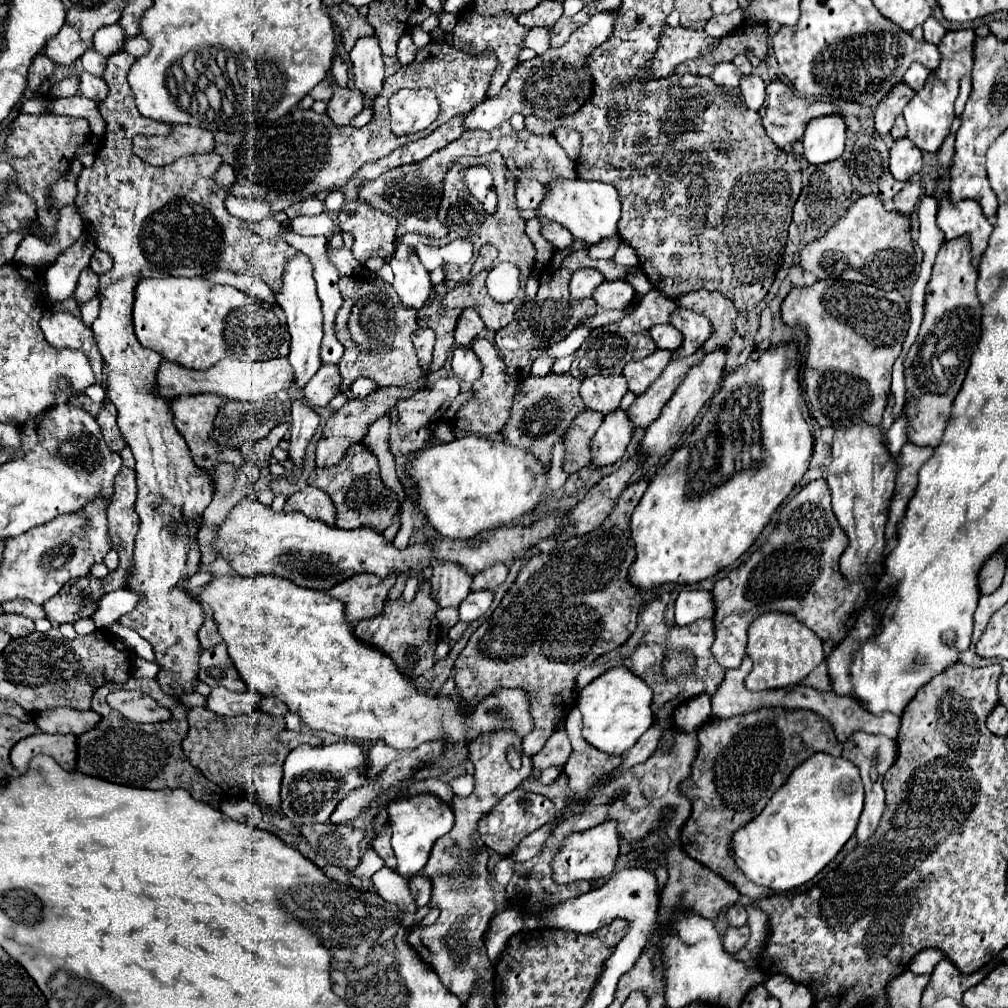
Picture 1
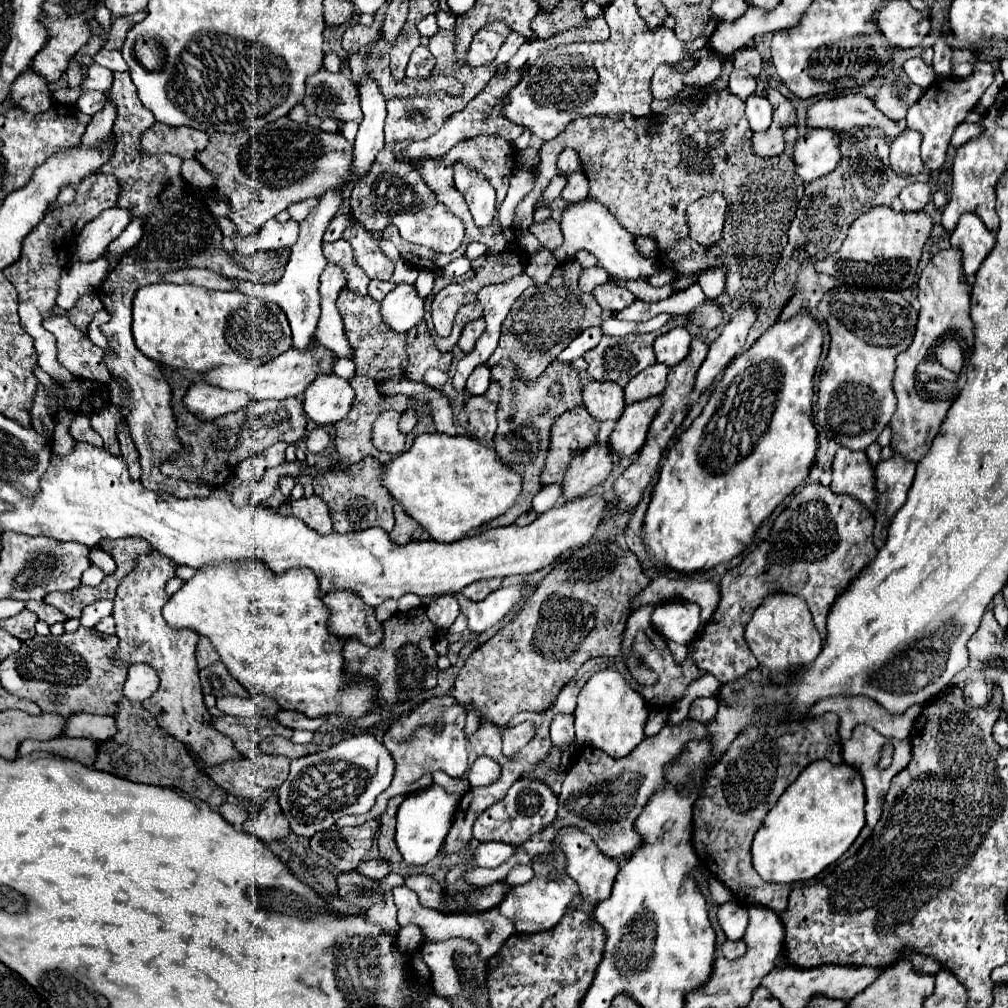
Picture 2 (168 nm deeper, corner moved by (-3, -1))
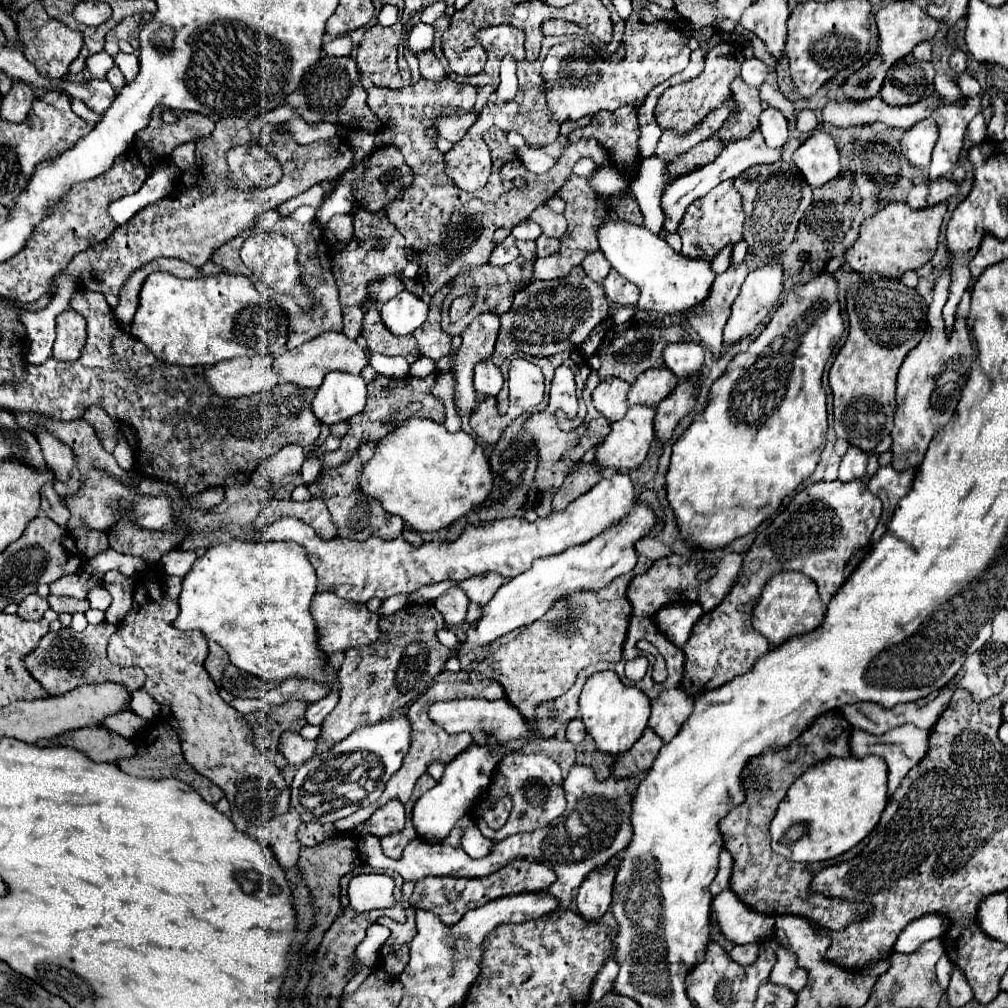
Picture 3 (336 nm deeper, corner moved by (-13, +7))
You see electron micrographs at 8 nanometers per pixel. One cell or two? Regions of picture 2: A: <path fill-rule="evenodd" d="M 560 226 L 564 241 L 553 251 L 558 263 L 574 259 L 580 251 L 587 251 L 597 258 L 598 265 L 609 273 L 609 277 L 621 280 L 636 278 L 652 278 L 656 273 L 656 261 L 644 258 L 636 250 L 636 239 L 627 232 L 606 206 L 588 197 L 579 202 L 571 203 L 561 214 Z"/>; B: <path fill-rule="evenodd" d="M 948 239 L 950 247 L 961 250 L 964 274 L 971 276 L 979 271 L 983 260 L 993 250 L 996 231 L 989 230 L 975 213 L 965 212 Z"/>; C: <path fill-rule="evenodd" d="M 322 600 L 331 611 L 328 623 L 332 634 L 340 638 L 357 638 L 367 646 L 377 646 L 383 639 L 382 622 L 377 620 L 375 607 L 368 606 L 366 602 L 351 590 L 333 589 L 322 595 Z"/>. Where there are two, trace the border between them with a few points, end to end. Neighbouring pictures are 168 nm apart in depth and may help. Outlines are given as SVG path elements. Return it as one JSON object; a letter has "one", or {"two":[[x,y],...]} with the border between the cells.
{"A":"one","B":"one","C":"one"}

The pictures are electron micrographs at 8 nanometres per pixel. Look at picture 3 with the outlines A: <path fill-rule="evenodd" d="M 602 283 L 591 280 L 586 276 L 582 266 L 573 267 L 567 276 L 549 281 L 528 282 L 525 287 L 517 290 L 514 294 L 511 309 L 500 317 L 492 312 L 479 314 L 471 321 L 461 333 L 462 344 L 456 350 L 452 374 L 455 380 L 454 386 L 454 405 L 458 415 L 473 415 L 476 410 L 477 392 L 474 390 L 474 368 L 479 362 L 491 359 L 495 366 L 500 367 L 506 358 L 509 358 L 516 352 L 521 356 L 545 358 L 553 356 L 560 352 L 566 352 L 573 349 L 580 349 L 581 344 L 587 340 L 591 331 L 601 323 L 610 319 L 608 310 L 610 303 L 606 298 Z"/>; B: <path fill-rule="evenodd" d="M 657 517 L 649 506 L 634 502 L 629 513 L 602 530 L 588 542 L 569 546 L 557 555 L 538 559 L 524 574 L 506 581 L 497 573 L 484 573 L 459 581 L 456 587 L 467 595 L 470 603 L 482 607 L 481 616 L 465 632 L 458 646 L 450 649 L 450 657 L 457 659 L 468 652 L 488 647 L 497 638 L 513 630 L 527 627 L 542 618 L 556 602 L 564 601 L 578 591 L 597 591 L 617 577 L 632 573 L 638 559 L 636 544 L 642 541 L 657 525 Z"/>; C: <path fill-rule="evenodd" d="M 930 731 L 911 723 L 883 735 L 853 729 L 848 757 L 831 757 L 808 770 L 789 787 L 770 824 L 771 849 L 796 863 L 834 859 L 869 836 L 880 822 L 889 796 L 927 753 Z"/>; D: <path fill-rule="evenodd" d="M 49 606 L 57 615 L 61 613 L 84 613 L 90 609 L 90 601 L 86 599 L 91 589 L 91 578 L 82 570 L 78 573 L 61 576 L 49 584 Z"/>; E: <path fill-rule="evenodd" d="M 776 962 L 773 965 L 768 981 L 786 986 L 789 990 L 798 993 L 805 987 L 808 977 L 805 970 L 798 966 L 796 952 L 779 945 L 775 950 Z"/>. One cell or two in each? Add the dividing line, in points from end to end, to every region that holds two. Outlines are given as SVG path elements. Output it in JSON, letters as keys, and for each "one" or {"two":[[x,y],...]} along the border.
{"A":{"two":[[500,317],[493,351],[490,355],[491,358]]},"B":{"two":[[505,580],[486,603],[481,606]]},"C":{"two":[[851,755],[863,757],[875,754],[884,761],[887,767],[887,793],[889,795]]},"D":{"two":[[50,595],[68,596],[85,599]]},"E":"one"}

